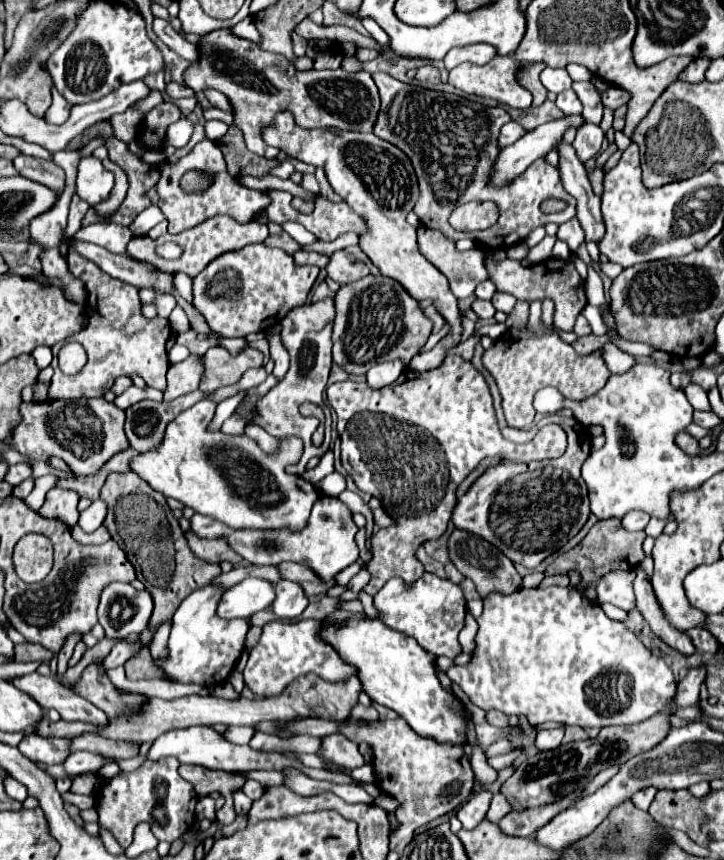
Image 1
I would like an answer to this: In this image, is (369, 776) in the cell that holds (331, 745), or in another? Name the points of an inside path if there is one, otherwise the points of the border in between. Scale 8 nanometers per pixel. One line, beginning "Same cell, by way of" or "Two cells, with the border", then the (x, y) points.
Two cells, with the border (340, 768), (350, 769), (352, 771), (353, 769), (357, 769), (367, 764)

